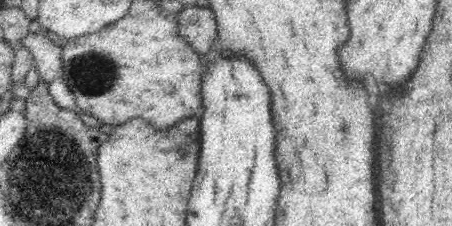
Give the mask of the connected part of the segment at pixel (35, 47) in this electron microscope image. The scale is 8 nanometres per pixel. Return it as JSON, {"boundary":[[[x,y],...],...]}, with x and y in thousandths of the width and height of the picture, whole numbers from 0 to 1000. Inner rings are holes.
{"boundary":[[[64,150],[49,181],[49,204],[69,230],[73,296],[100,381],[133,341],[137,217],[122,186],[91,150]]]}

